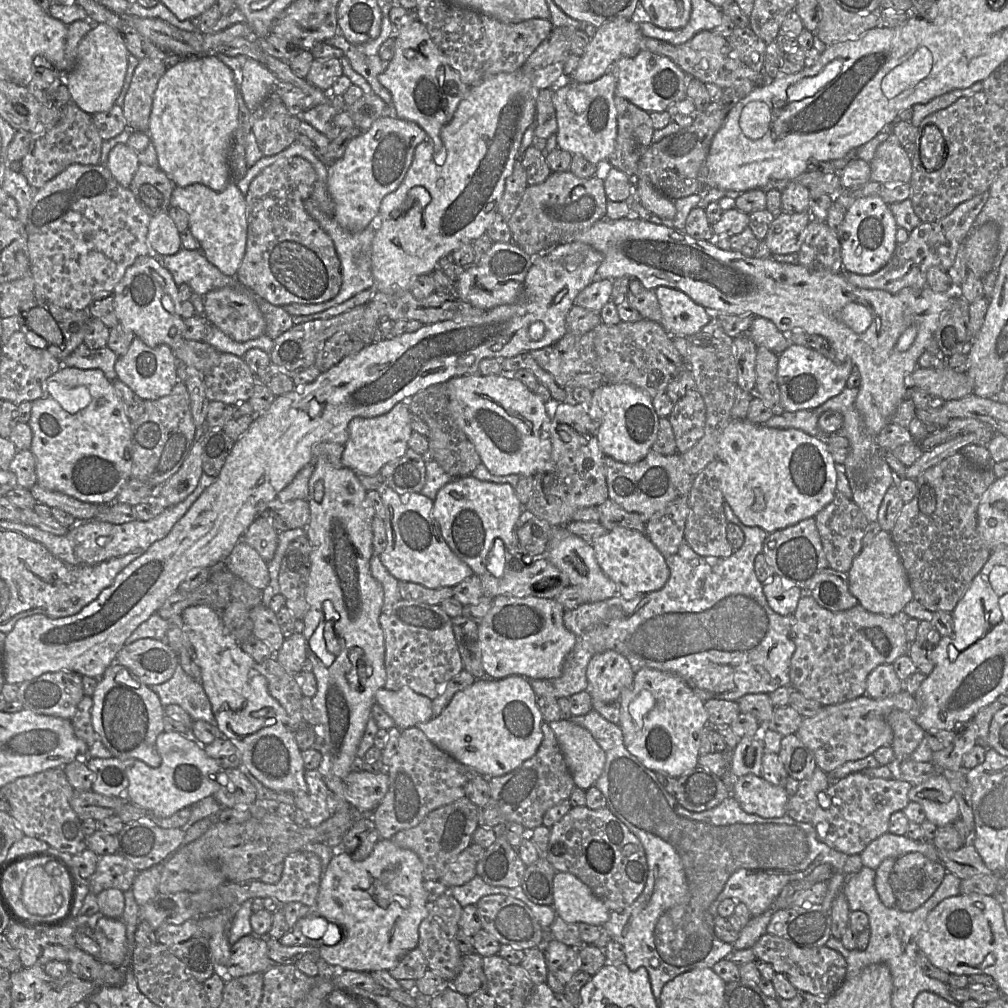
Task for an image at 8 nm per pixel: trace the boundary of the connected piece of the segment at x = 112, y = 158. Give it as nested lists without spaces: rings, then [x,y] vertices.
[[[127,144],[114,146],[106,163],[106,167],[112,176],[124,188],[129,188],[139,165],[136,152]]]

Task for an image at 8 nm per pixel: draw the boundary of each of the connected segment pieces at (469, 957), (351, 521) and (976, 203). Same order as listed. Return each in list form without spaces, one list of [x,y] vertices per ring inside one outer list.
[[[477,952],[463,955],[461,970],[450,986],[465,996],[487,992],[487,978],[483,971],[482,959]]]
[[[317,457],[308,483],[310,517],[305,526],[311,545],[311,566],[306,586],[307,612],[304,632],[307,657],[311,660],[317,681],[313,706],[319,713],[319,723],[313,728],[316,740],[313,746],[323,754],[329,772],[343,780],[353,771],[352,764],[376,703],[376,692],[386,683],[385,642],[379,617],[383,610],[383,589],[373,578],[370,559],[373,554],[371,523],[374,509],[367,499],[367,490],[356,473],[349,468],[332,466],[326,457]]]
[[[989,191],[978,194],[959,204],[949,215],[935,222],[922,222],[915,227],[906,242],[898,244],[888,263],[869,275],[841,271],[852,285],[863,289],[879,289],[897,293],[905,287],[923,288],[927,286],[927,271],[932,266],[948,270],[954,264],[961,244],[975,225],[975,220],[989,197]]]

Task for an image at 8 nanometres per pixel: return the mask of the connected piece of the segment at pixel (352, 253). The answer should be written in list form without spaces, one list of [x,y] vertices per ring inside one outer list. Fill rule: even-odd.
[[[311,198],[305,200],[304,208],[332,239],[336,253],[341,262],[342,284],[339,293],[334,298],[326,302],[312,305],[290,304],[282,307],[291,316],[303,316],[323,312],[374,286],[374,277],[371,268],[372,240],[375,234],[374,229],[369,226],[359,232],[350,232],[342,228],[334,217],[328,216],[322,212],[315,201]]]

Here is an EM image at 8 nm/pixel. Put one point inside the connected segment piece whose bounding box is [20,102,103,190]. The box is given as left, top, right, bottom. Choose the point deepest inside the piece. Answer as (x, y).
(74, 139)

